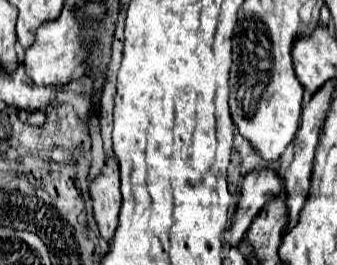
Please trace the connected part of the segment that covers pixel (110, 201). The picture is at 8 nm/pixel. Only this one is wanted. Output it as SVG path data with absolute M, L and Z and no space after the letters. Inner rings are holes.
M113 157L107 159L107 165L103 165L101 173L91 181L89 193L91 193L93 215L99 225L99 231L107 241L111 241L115 227L117 227L119 207L121 207L117 159L113 159Z

